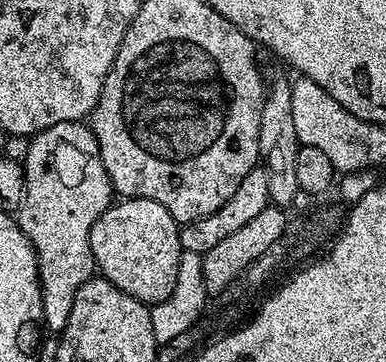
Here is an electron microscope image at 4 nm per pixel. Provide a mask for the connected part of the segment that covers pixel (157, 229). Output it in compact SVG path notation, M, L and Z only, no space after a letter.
M147 198L114 202L91 226L89 237L96 271L119 290L150 306L161 304L174 290L182 253L181 228L159 202Z

